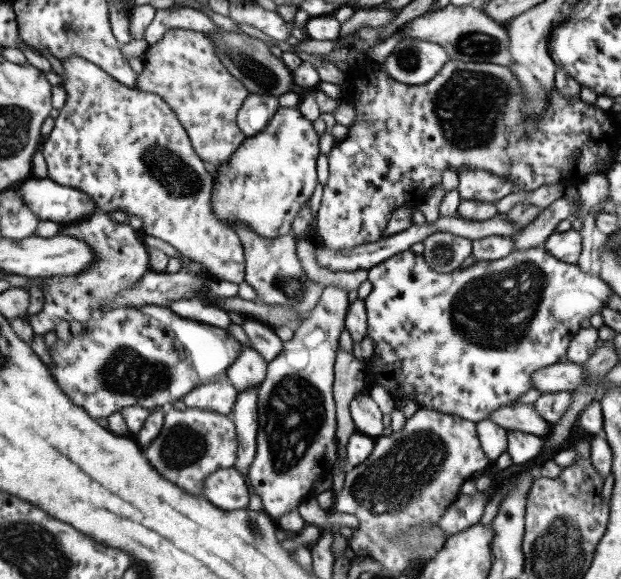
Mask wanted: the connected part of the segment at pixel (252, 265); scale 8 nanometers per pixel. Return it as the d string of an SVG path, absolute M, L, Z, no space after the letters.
M241 223L229 227L241 241L244 254L244 281L255 290L257 302L265 306L281 306L304 317L313 310L322 288L319 287L319 283L310 281L299 265L294 237L289 234L277 238L261 237Z

